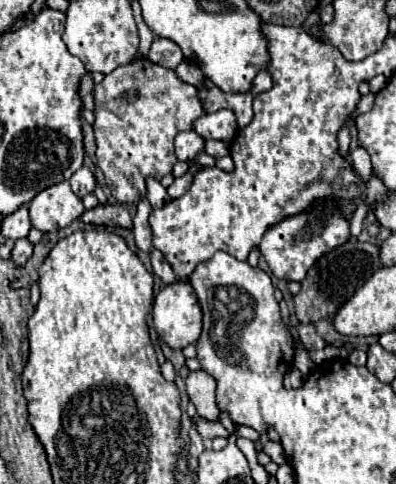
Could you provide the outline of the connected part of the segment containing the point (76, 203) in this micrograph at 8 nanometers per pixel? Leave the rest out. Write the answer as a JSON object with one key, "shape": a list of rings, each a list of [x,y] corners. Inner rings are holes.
{"shape":[[[68,181],[40,191],[30,205],[32,225],[40,231],[58,231],[60,227],[68,227],[82,213],[82,199],[70,189]]]}

